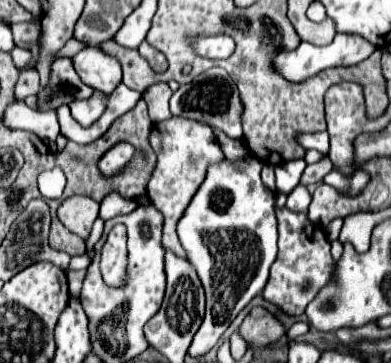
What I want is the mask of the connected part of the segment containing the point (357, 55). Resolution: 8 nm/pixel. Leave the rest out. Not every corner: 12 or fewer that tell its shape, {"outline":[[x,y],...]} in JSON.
{"outline":[[357,35],[301,43],[271,59],[275,73],[303,81],[329,67],[357,65],[375,51]]}

